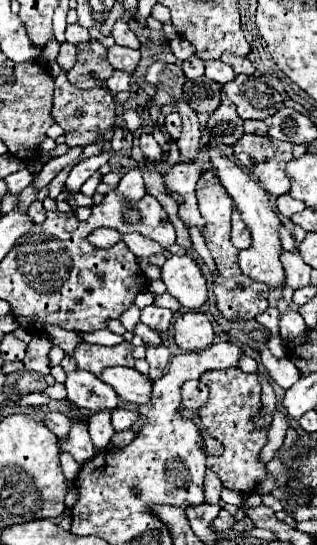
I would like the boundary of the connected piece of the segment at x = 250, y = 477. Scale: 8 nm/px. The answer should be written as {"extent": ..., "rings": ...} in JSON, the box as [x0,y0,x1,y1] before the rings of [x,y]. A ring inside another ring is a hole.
{"extent":[198,367,268,491],"rings":[[[234,367],[204,373],[200,381],[210,387],[210,397],[198,411],[200,423],[208,435],[218,437],[218,441],[224,443],[224,455],[208,457],[208,469],[212,469],[220,477],[224,487],[250,491],[266,477],[266,467],[260,463],[258,453],[266,443],[268,429],[258,431],[250,421],[260,411],[260,379],[256,373],[248,375],[240,367]]]}

